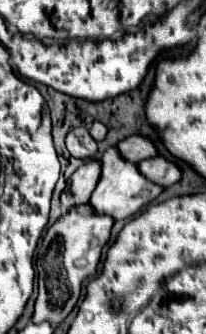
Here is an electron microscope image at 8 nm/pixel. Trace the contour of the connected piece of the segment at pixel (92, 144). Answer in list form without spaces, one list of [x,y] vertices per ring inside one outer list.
[[[85,127],[71,129],[67,133],[65,143],[67,143],[69,153],[77,159],[91,159],[97,155],[97,141],[93,141],[89,129],[85,129]]]

